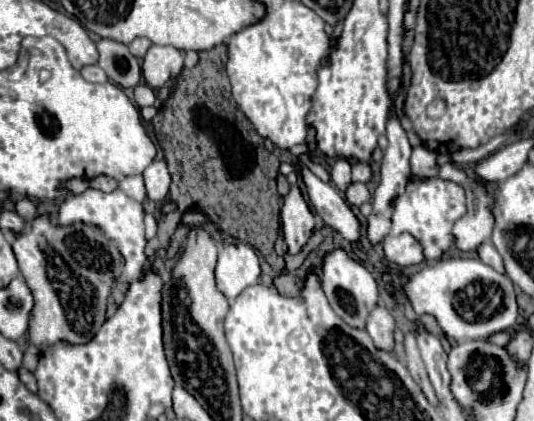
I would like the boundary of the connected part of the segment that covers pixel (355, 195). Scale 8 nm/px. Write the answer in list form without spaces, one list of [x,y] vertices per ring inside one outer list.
[[[353,182],[353,184],[349,184],[349,188],[345,190],[345,200],[347,200],[351,206],[361,206],[363,202],[371,200],[371,194],[369,194],[369,190],[367,190],[365,184]]]

